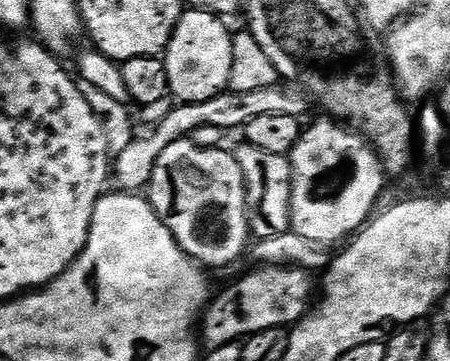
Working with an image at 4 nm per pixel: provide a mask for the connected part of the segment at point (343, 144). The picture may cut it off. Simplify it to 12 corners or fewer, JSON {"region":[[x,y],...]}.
{"region":[[315,122],[290,152],[291,230],[334,247],[380,205],[362,134]]}

